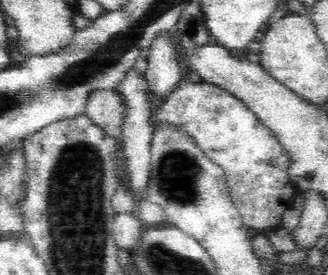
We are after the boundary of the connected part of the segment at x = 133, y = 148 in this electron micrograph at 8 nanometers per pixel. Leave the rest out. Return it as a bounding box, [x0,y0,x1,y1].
[118,71,156,197]

